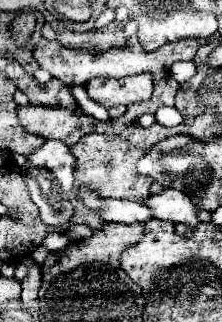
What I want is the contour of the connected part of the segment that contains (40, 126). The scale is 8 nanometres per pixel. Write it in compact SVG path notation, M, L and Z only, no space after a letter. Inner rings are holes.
M18 107L18 121L26 133L42 135L44 139L58 139L62 143L76 143L88 133L102 131L106 125L90 115L76 115L62 107Z

